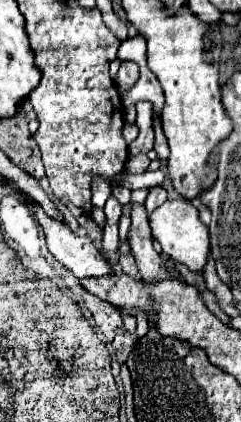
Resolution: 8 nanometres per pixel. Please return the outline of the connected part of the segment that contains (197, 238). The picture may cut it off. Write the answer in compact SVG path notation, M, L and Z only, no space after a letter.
M184 199L178 201L166 201L160 207L156 207L150 213L150 229L152 229L152 237L162 245L162 253L166 253L168 257L176 259L178 263L184 263L188 269L192 271L202 271L206 265L206 257L210 251L210 243L208 243L208 227L200 221L198 217L198 209Z

